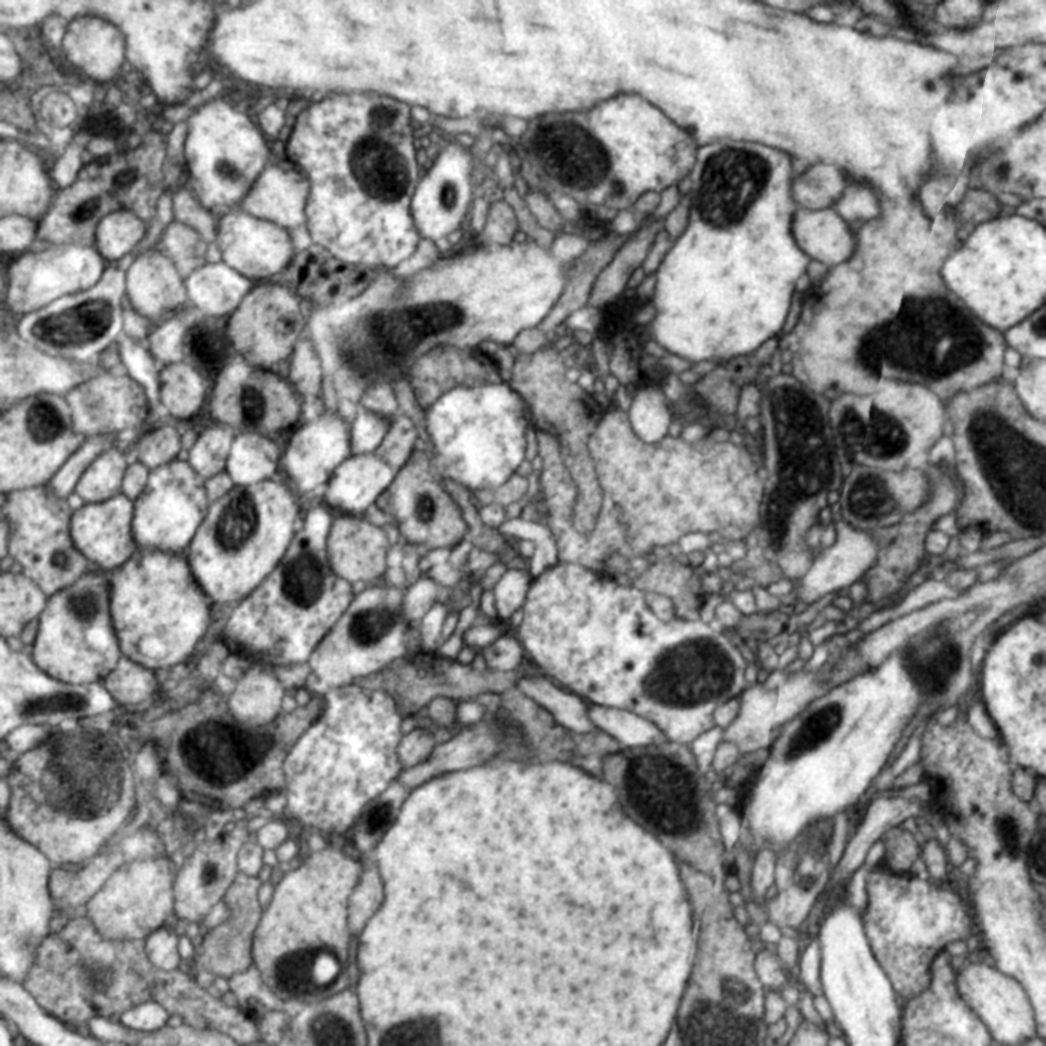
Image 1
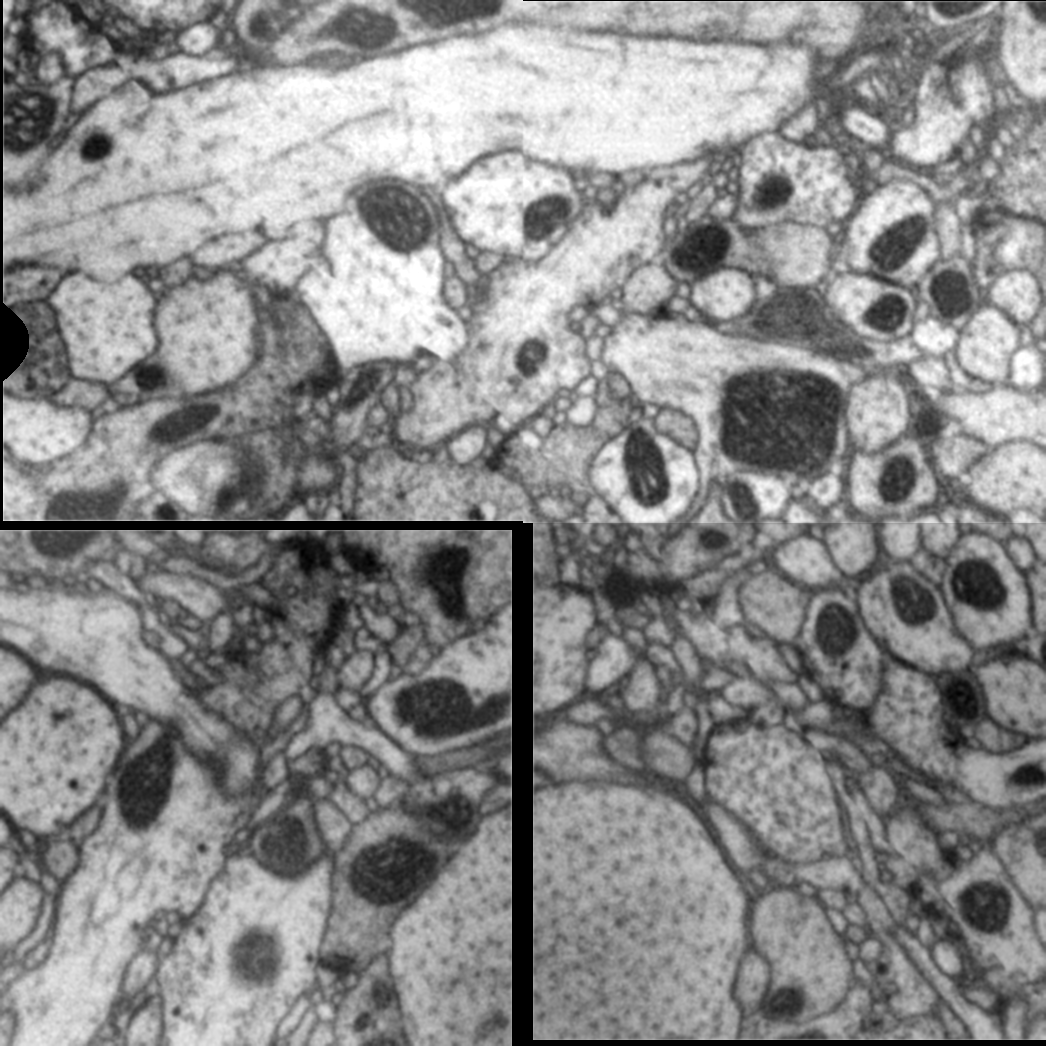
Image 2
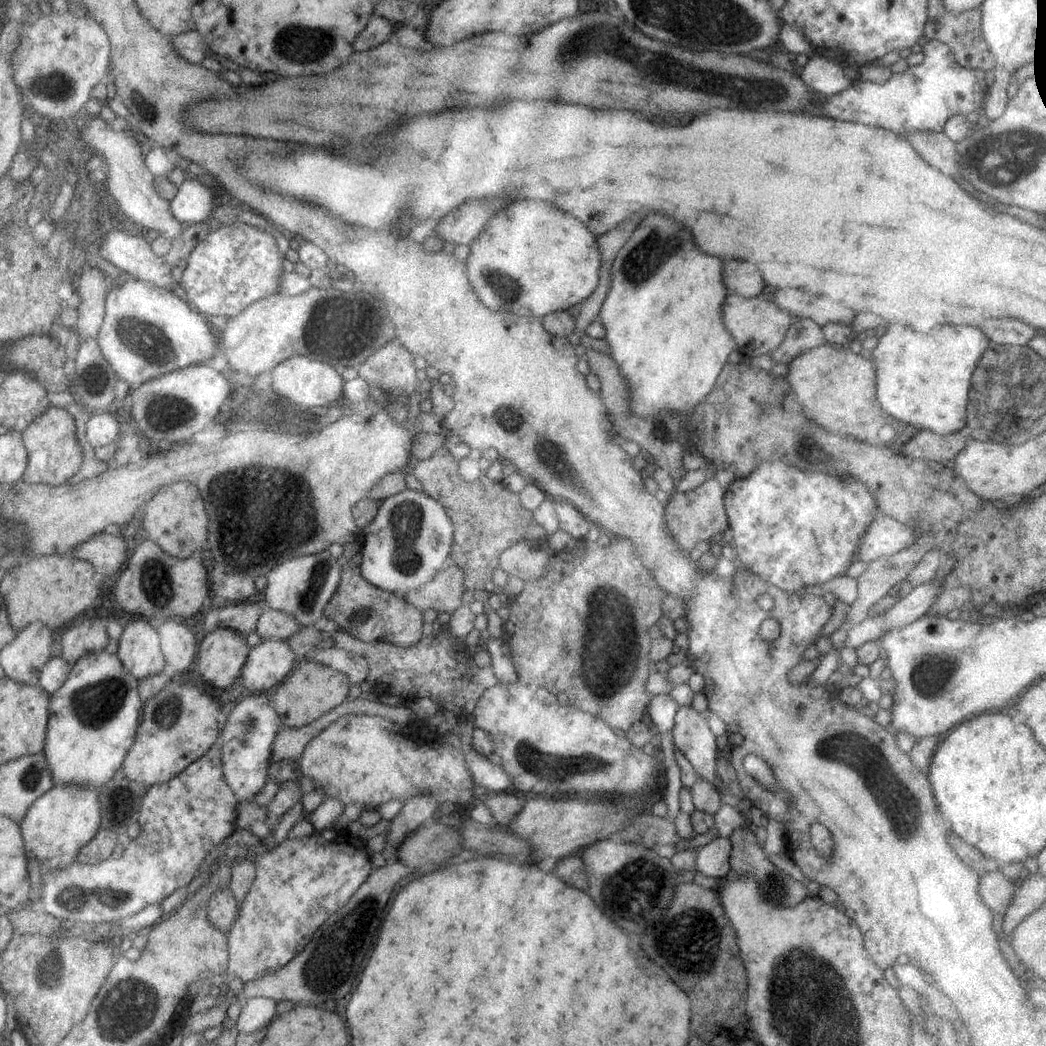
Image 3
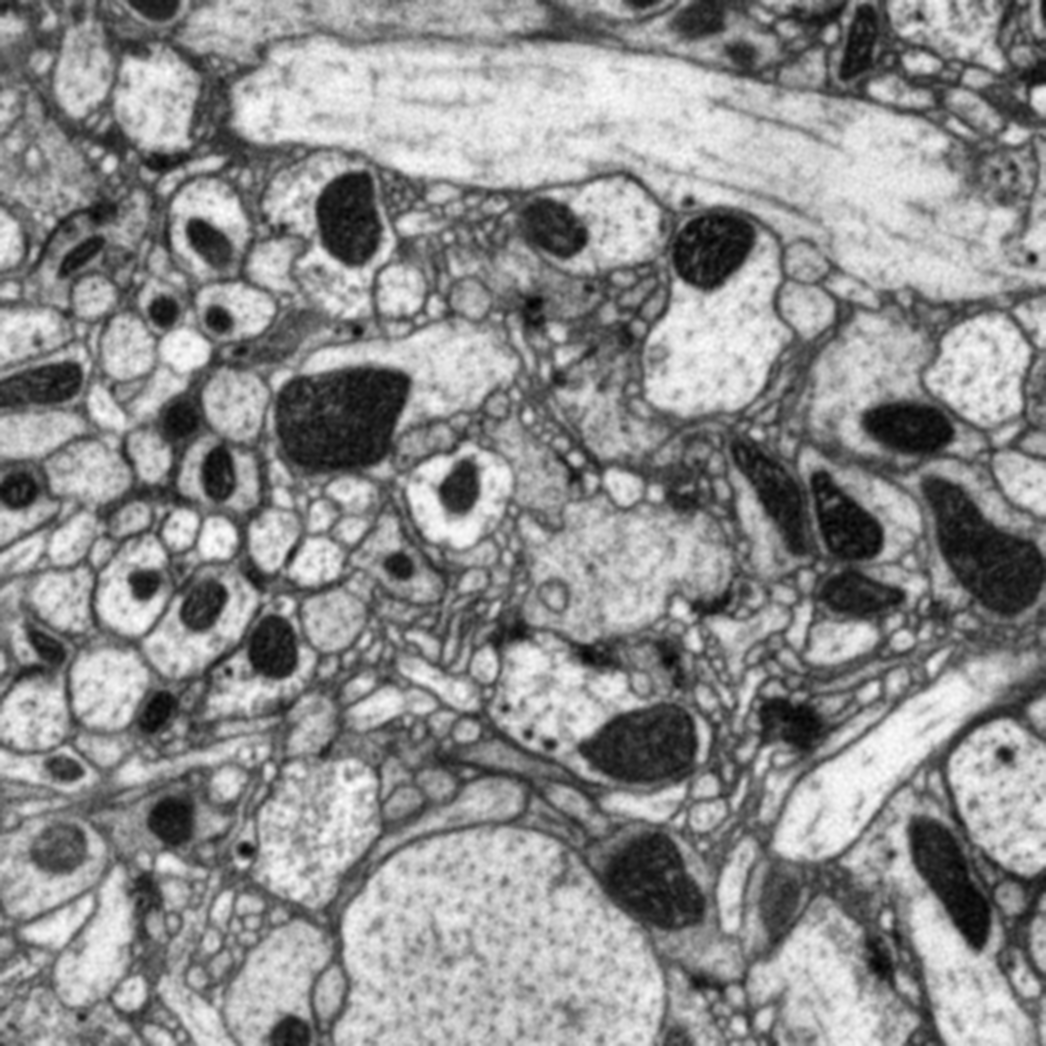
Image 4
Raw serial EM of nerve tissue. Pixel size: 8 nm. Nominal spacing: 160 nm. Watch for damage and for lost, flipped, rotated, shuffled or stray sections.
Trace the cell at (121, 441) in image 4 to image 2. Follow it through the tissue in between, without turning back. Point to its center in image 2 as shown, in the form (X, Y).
(1025, 366)

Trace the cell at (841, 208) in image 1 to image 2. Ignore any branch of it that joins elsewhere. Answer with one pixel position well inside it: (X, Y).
(218, 253)

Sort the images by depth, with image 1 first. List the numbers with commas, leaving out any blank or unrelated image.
1, 4, 2, 3

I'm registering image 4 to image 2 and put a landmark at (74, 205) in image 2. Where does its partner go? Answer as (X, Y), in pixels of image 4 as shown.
(1023, 256)

